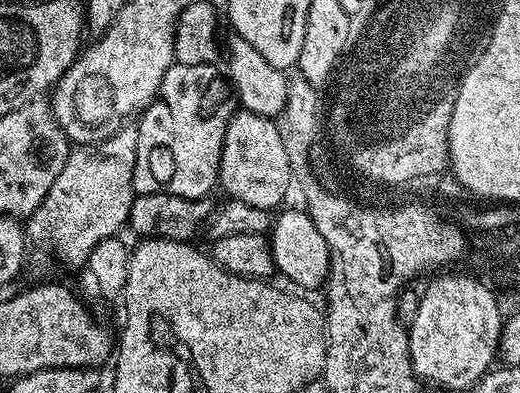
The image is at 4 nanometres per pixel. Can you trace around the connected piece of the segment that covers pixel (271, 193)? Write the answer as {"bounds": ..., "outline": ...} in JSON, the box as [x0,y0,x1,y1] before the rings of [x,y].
{"bounds":[218,108,293,211],"outline":[[[242,108],[231,115],[223,141],[223,155],[219,165],[218,185],[228,190],[231,198],[241,200],[255,208],[274,211],[284,205],[287,189],[292,189],[293,175],[289,168],[289,156],[281,140],[278,125],[272,119],[254,114]]]}

